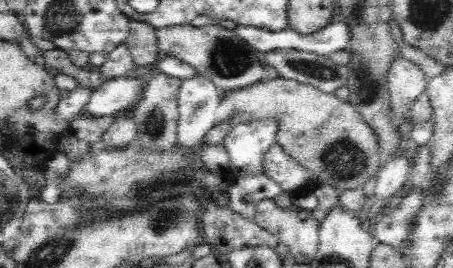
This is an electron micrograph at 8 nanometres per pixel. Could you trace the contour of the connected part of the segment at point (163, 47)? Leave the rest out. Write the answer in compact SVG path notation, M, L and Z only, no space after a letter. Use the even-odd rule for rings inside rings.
M182 24L156 30L156 39L161 56L174 56L209 78L220 93L233 92L253 87L263 81L262 56L235 31L218 25L196 26Z

